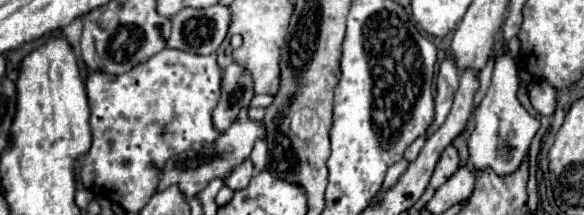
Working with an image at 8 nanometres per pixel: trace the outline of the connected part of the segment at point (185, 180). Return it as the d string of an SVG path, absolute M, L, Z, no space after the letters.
M242 112L242 114L232 122L232 126L230 126L226 132L222 132L222 134L212 142L212 146L204 146L202 150L196 150L196 152L194 152L194 150L188 150L188 152L184 152L184 154L176 156L176 158L170 158L170 160L166 162L164 174L162 174L162 178L160 178L158 190L164 190L164 188L168 188L168 186L172 186L172 184L178 184L180 190L182 190L182 194L184 194L186 198L196 196L200 190L204 190L204 188L208 186L208 182L210 182L212 178L220 178L220 180L228 178L246 158L250 158L250 152L252 152L256 140L266 140L264 122L252 120L252 118L248 118L248 114Z

